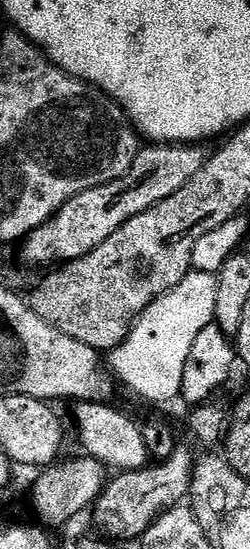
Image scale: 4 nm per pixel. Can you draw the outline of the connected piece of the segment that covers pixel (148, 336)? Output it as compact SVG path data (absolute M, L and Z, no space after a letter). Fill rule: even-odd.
M190 271L189 275L179 282L171 292L163 294L145 313L139 317L129 336L119 347L108 353L107 364L115 377L116 383L130 388L141 400L177 400L183 386L183 366L187 362L187 354L191 354L191 345L199 338L199 330L203 326L214 323L215 294L217 293L217 278L211 272Z

